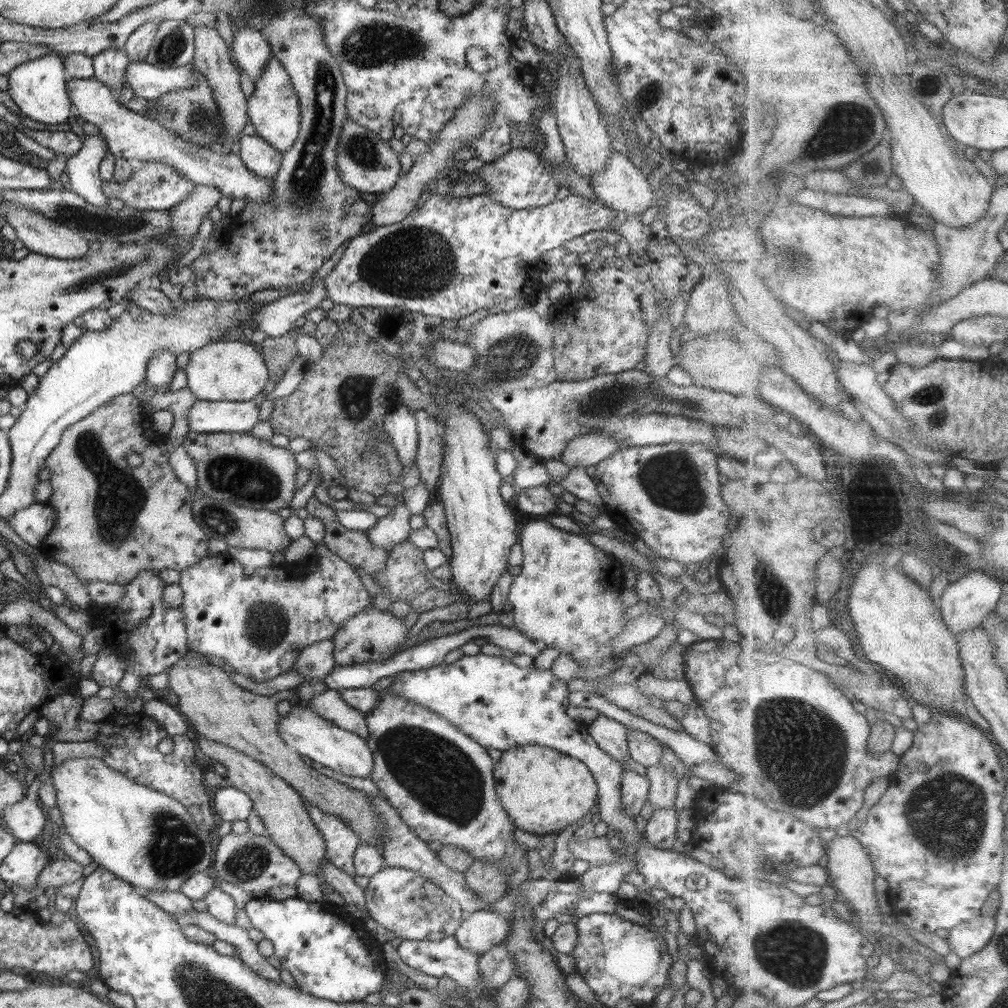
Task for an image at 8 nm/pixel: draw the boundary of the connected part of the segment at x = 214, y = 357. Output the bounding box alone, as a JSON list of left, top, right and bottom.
[185,339,269,402]

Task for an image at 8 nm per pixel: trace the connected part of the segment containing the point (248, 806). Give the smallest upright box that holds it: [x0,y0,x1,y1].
[212,786,253,823]

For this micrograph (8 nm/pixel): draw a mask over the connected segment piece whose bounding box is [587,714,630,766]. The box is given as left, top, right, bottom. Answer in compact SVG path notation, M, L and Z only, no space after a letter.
M600 715L593 723L587 724L588 734L597 745L622 766L630 758L628 746L628 728L624 724Z

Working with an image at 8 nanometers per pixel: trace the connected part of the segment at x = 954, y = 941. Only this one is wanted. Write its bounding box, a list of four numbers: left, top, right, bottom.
[948,915,997,960]

